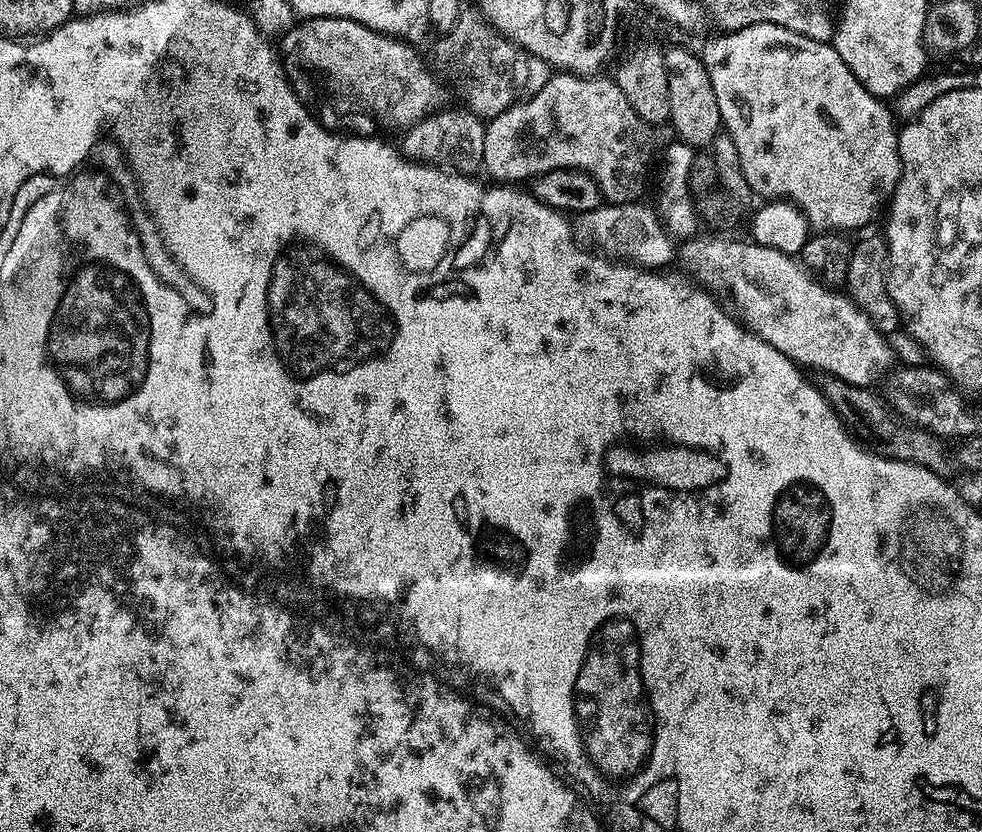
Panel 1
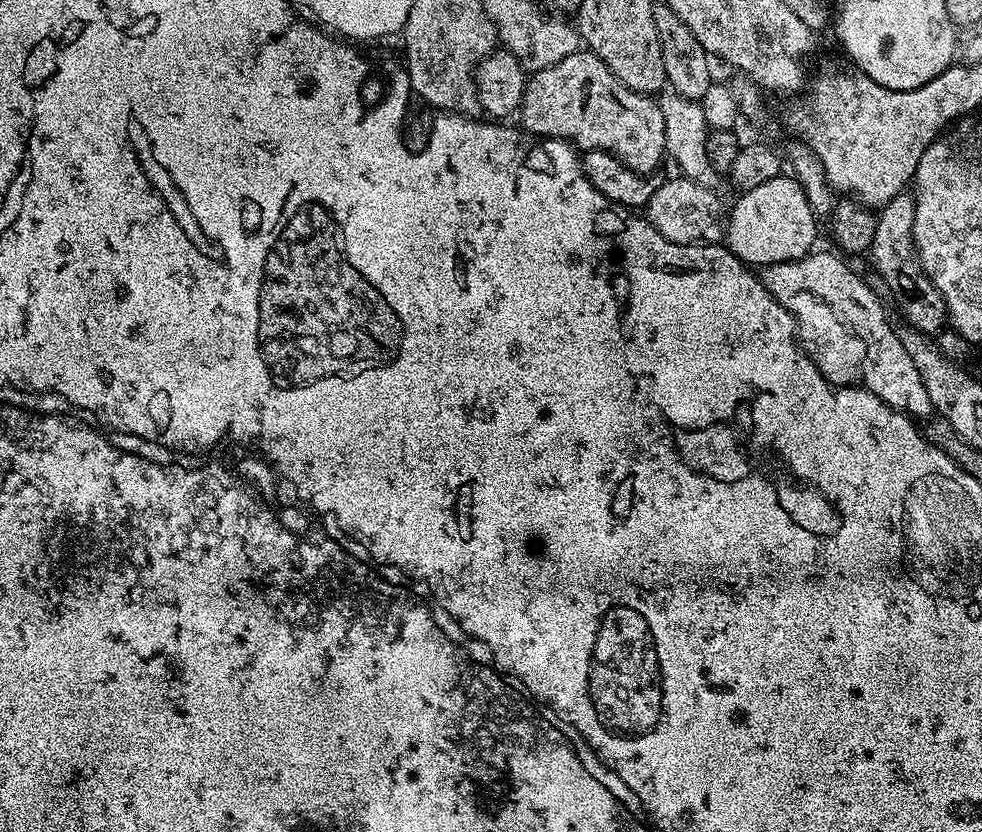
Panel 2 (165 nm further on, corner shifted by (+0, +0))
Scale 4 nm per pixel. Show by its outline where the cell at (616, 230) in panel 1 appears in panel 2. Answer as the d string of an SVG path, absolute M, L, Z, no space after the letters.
M677 178L678 180L668 180L665 184L657 183L652 189L650 198L646 205L646 218L670 242L679 244L714 244L725 235L726 208L720 205L720 200L715 195L713 189L698 185L692 180Z

